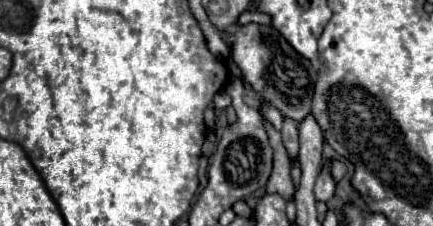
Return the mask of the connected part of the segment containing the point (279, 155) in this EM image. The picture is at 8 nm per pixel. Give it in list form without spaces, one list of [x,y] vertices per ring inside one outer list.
[[[266,121],[266,129],[268,129],[268,135],[270,135],[270,145],[274,149],[274,169],[272,169],[266,191],[278,193],[284,199],[292,199],[294,197],[294,185],[292,185],[292,179],[290,179],[290,161],[288,161],[286,149],[282,145],[280,133],[268,121]]]

